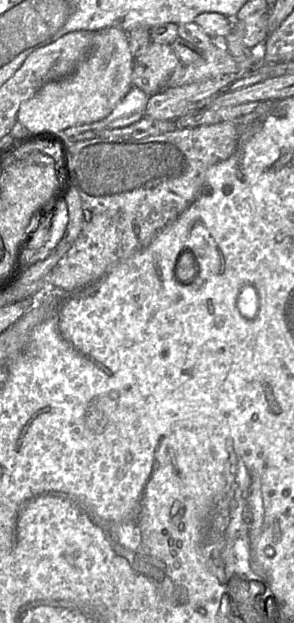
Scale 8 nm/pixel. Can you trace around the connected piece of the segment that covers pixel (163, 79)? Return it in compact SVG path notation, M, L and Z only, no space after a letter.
M151 43L148 50L134 60L132 84L147 95L154 95L167 88L168 79L180 65L171 45Z

